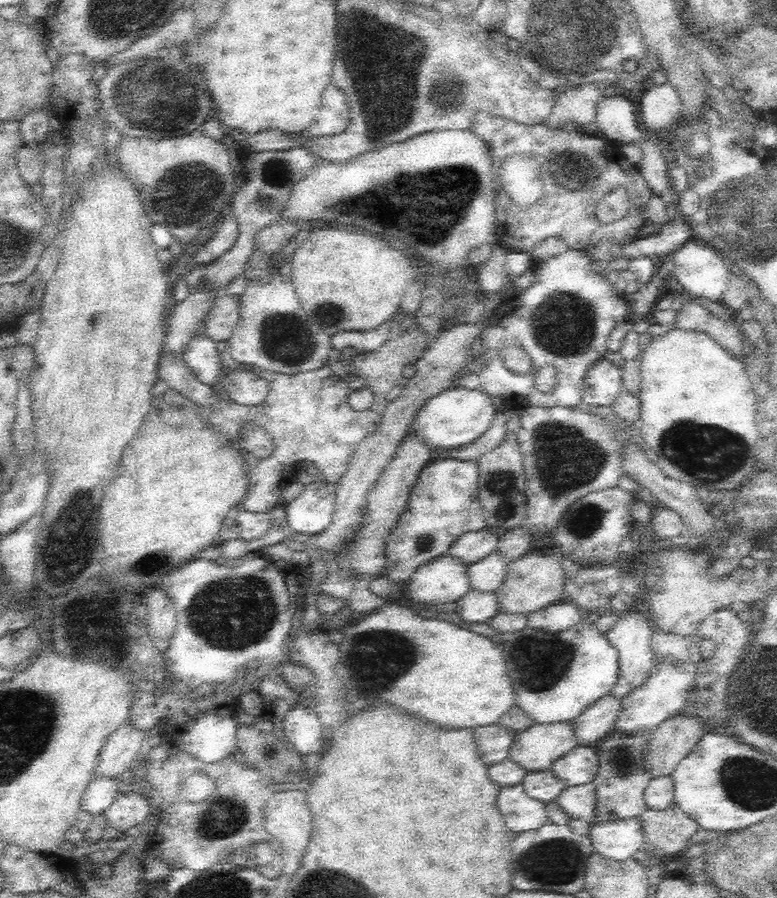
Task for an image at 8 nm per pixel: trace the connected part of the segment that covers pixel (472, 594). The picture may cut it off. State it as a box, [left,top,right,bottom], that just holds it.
[455,589,498,622]

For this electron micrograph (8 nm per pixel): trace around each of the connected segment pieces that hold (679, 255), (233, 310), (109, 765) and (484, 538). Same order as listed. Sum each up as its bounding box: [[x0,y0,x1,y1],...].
[[671,242,736,302],[204,292,239,343],[94,725,144,777],[447,530,499,566]]

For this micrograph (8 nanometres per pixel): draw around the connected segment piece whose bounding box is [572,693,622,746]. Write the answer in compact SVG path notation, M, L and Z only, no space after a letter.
M608 693L591 704L572 721L574 735L579 745L588 746L596 740L608 736L614 728L614 722L622 706L621 698Z

